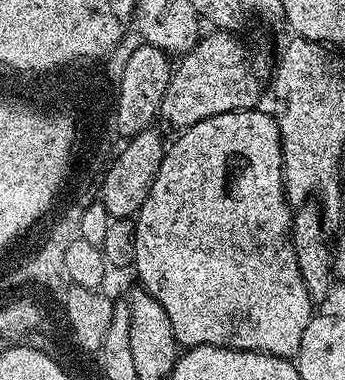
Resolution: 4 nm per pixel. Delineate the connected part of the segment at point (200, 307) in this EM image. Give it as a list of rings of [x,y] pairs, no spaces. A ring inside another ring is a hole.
[[[246,110],[244,112],[228,112],[215,114],[211,118],[203,118],[203,122],[195,122],[195,126],[184,129],[174,144],[165,149],[165,156],[159,166],[159,174],[155,174],[155,182],[149,191],[149,197],[137,211],[135,217],[135,254],[132,267],[137,268],[140,287],[163,306],[167,318],[171,321],[171,330],[175,330],[178,345],[186,349],[199,346],[215,346],[216,348],[233,348],[236,352],[262,352],[272,356],[286,358],[296,357],[299,342],[303,342],[303,330],[307,330],[307,322],[315,315],[315,305],[311,294],[307,294],[307,286],[303,283],[303,274],[299,274],[299,262],[295,262],[295,250],[291,235],[291,205],[285,198],[285,183],[281,174],[281,139],[279,126],[273,121],[268,111]]]

